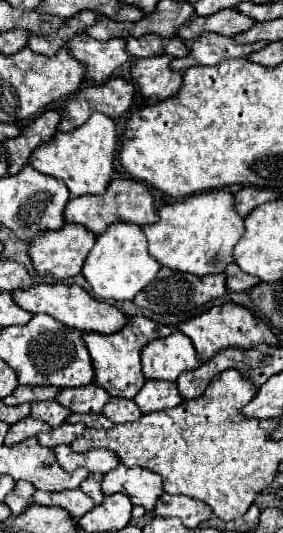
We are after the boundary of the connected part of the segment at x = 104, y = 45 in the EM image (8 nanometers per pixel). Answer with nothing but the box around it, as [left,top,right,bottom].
[66,34,130,84]

